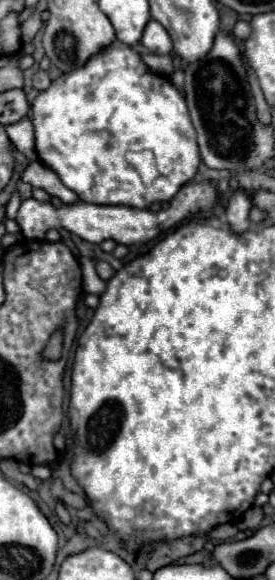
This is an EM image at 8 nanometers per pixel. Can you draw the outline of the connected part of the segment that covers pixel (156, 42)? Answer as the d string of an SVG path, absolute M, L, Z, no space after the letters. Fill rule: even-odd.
M156 20L148 22L148 28L144 28L144 36L140 44L154 54L170 54L172 52L172 40L168 40L168 30L162 24L156 24Z

